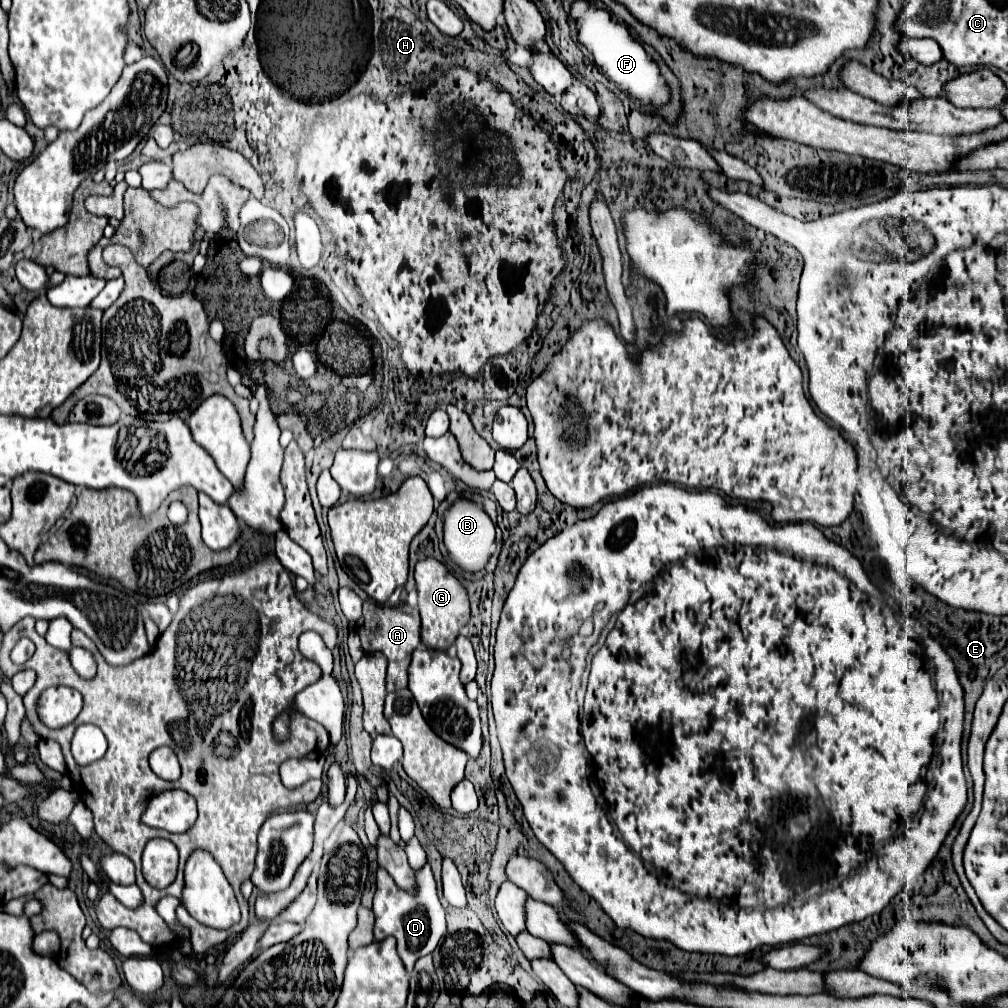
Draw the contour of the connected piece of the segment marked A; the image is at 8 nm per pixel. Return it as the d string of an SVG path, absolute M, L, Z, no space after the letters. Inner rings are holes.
M364 602L362 610L362 624L366 636L361 639L361 645L365 652L380 651L388 658L386 689L387 692L402 690L408 686L408 666L410 666L410 654L420 646L420 616L418 612L406 614L396 608L388 608L376 602Z

